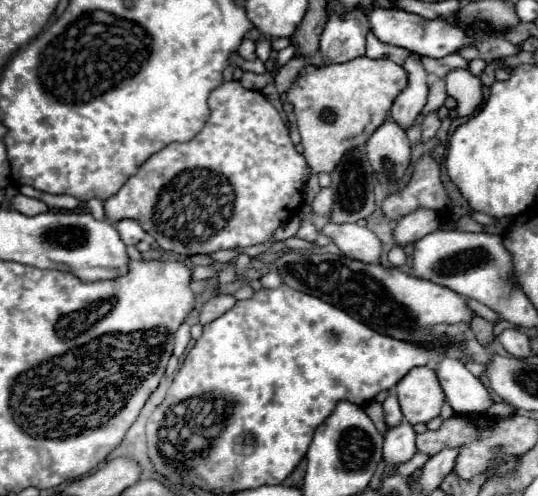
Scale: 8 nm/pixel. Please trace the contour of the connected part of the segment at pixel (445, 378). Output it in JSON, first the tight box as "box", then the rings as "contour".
{"box":[434,357,492,415],"contour":[[[444,357],[434,369],[444,395],[458,415],[486,413],[492,399],[478,377],[474,377],[460,359]]]}

